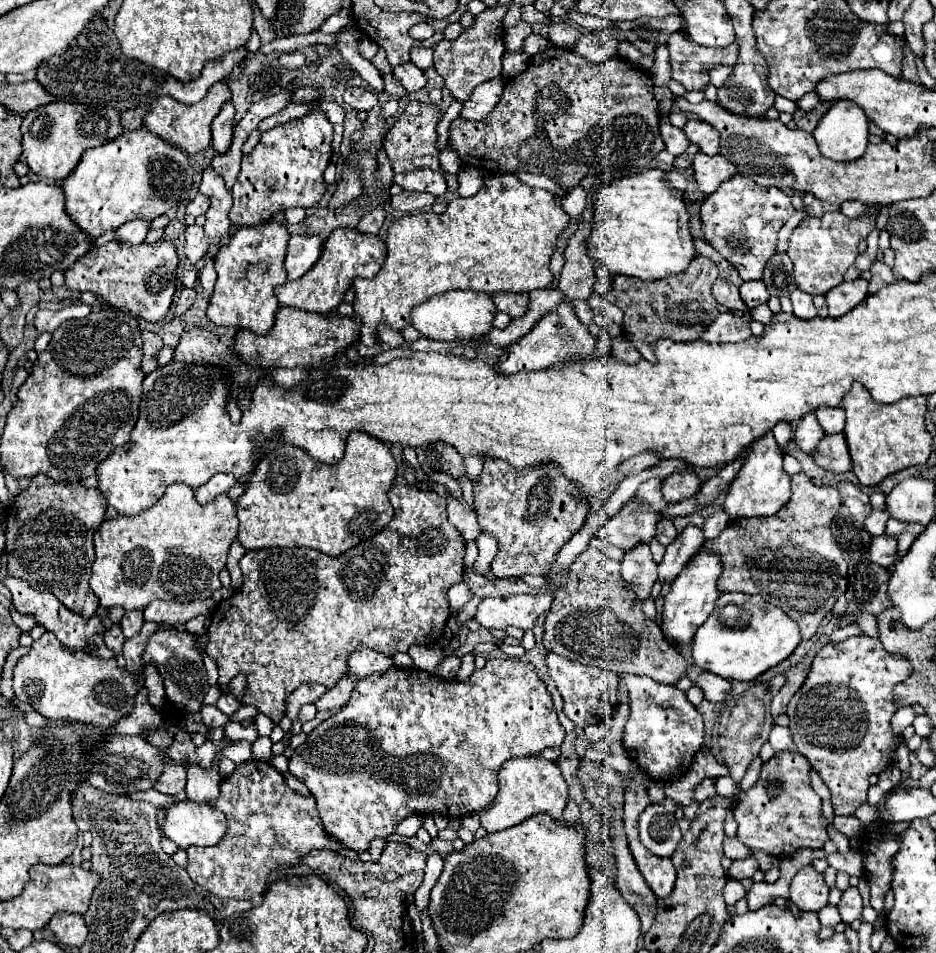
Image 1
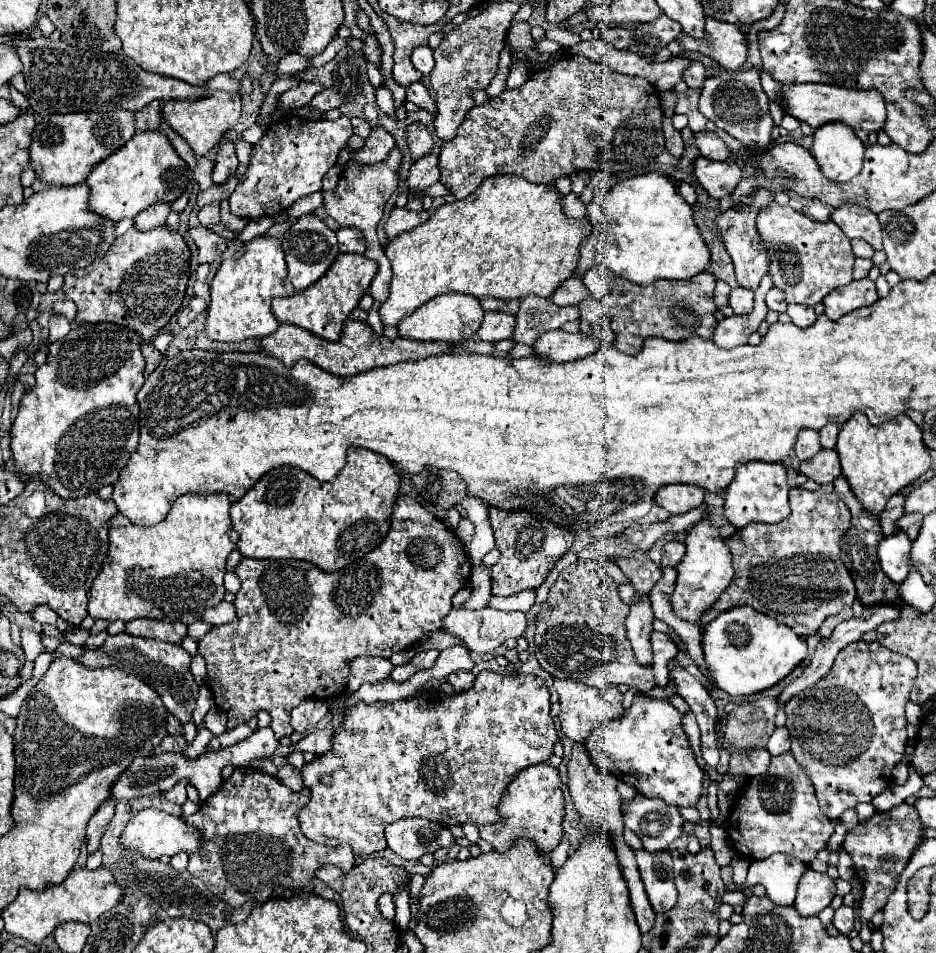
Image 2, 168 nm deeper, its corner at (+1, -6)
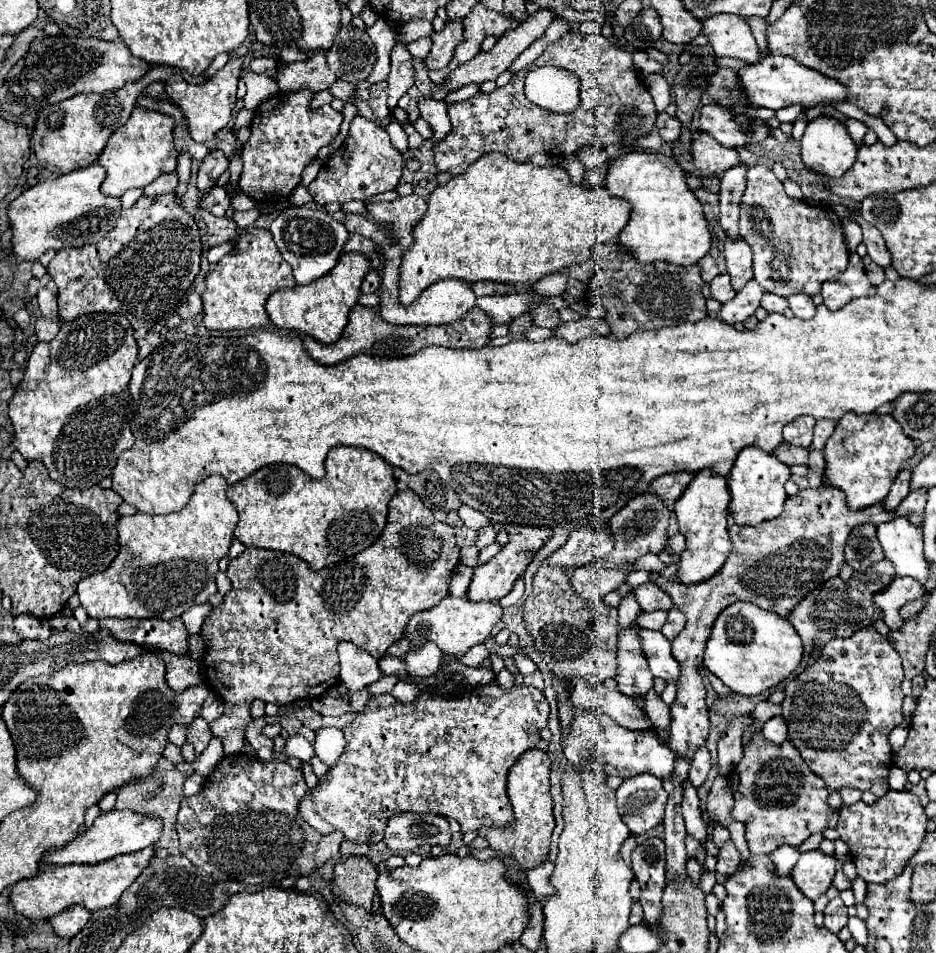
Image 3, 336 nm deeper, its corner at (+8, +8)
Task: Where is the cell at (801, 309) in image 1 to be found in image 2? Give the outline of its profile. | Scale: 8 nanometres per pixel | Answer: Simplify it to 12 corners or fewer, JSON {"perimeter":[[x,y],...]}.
{"perimeter":[[788,304],[788,316],[800,328],[816,322],[812,306]]}

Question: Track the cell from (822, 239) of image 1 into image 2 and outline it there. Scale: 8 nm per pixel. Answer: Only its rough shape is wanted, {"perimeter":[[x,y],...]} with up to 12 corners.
{"perimeter":[[772,202],[756,226],[774,286],[814,306],[852,282],[850,238]]}

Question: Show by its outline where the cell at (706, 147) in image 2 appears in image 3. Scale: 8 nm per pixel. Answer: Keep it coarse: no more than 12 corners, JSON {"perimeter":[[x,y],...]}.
{"perimeter":[[719,104],[703,106],[699,130],[721,146],[761,144],[771,130],[757,118],[757,132],[745,136],[733,112]]}

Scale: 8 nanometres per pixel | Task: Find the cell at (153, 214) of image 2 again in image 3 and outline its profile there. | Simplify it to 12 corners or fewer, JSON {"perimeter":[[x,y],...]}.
{"perimeter":[[177,172],[161,174],[149,186],[145,196],[175,192],[179,184]]}

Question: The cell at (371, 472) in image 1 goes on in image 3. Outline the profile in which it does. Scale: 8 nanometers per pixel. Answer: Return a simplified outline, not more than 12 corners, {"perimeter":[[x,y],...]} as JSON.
{"perimeter":[[329,452],[229,486],[241,544],[321,570],[381,536],[389,462]]}

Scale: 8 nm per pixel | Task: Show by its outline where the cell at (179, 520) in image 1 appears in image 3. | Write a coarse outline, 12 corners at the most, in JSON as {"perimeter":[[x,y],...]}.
{"perimeter":[[225,478],[117,522],[87,616],[173,620],[217,592],[237,526]]}

